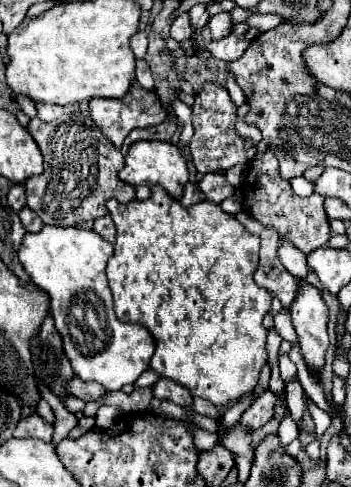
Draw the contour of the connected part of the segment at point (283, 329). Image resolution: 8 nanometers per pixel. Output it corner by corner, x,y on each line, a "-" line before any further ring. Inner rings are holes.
281,309
281,313
273,319
273,323
275,323
275,331
277,331
283,339
287,339
289,343
299,343
299,341
297,341
297,333
293,333
293,325
291,325
291,321
289,321
289,311
287,311
287,309

